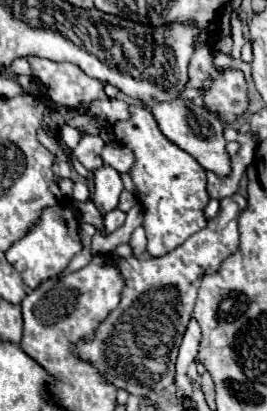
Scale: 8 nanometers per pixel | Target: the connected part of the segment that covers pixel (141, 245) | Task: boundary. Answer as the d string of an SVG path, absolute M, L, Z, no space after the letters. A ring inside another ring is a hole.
M136 227L132 237L130 237L130 245L134 249L136 255L142 255L146 251L146 235L144 235L144 229L142 227Z

